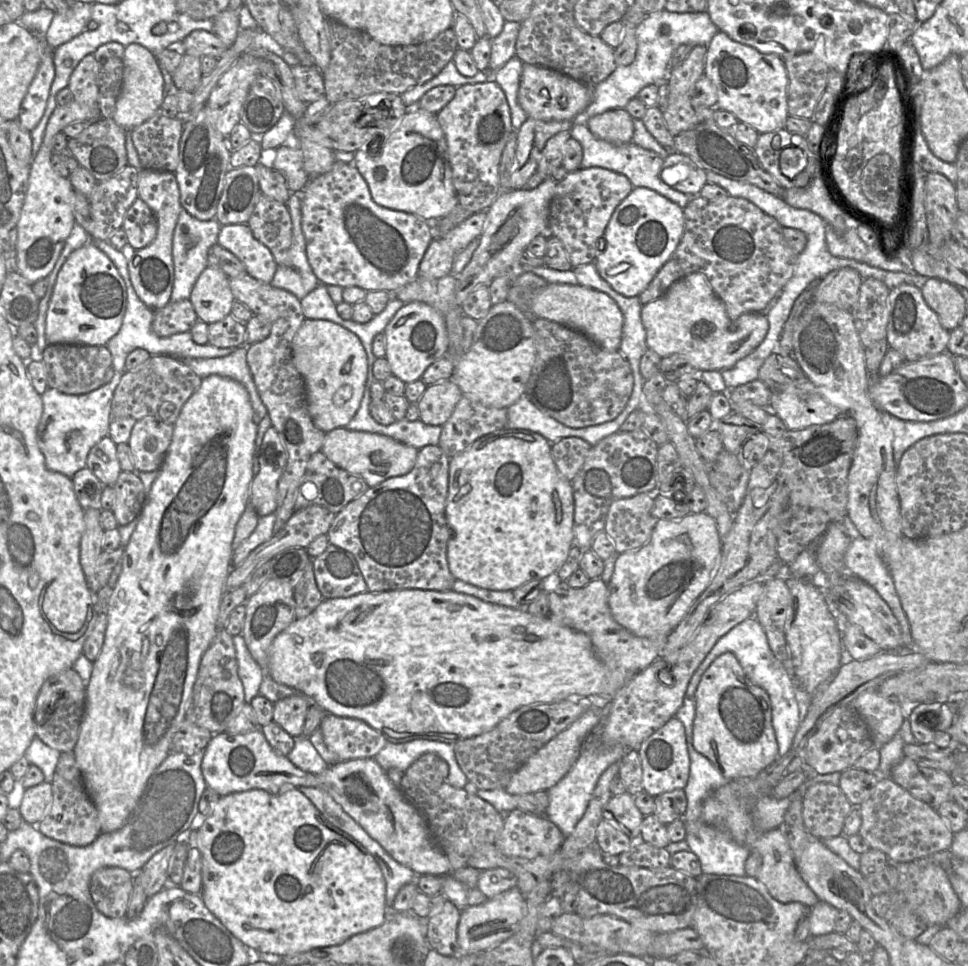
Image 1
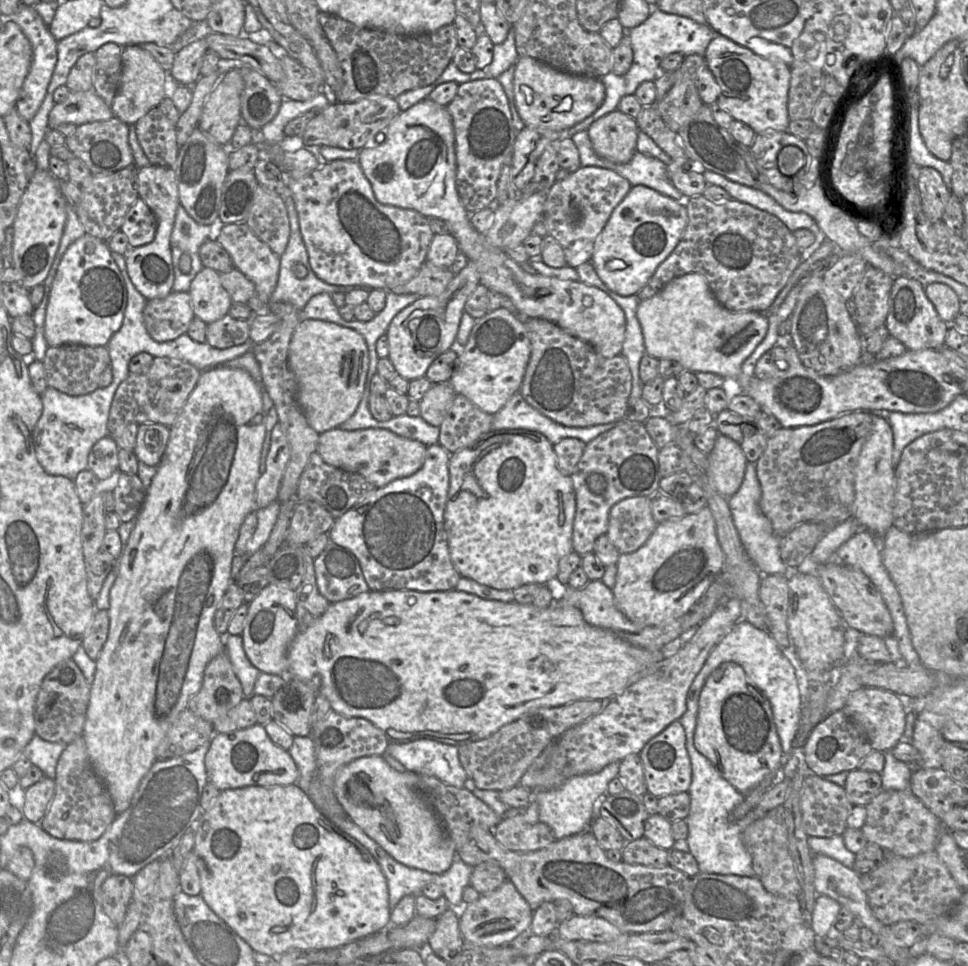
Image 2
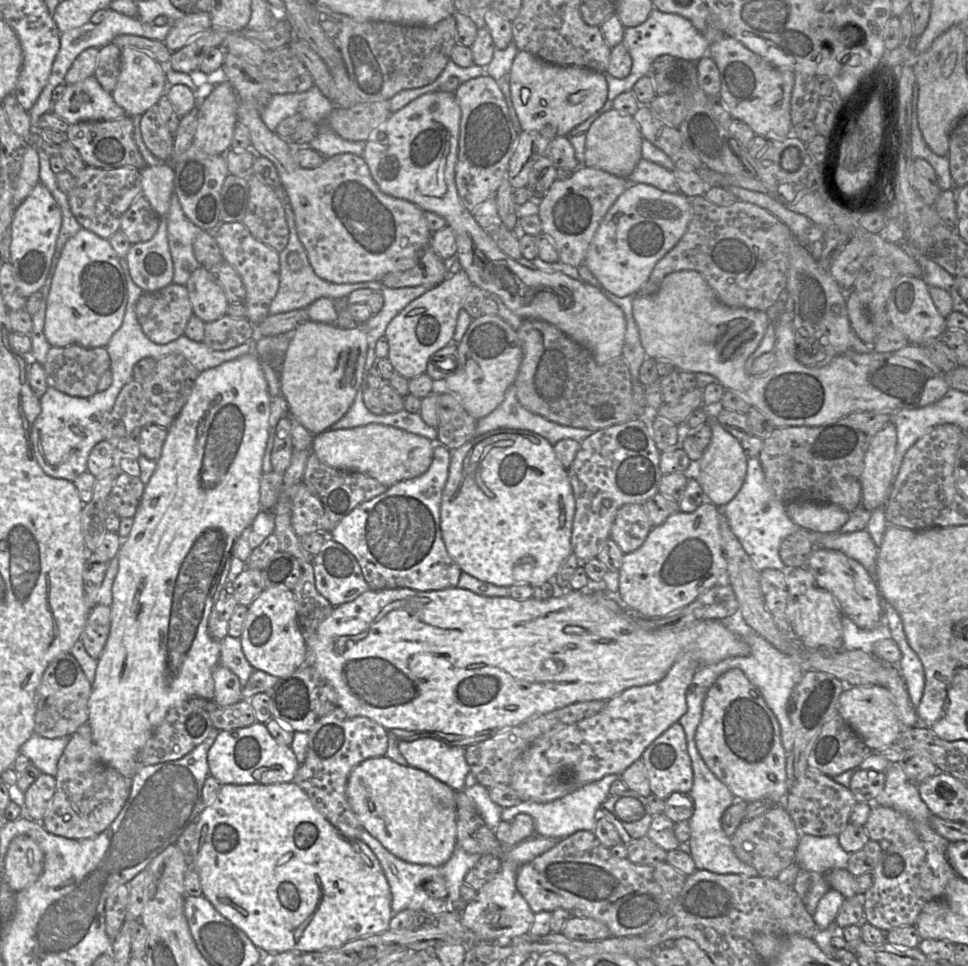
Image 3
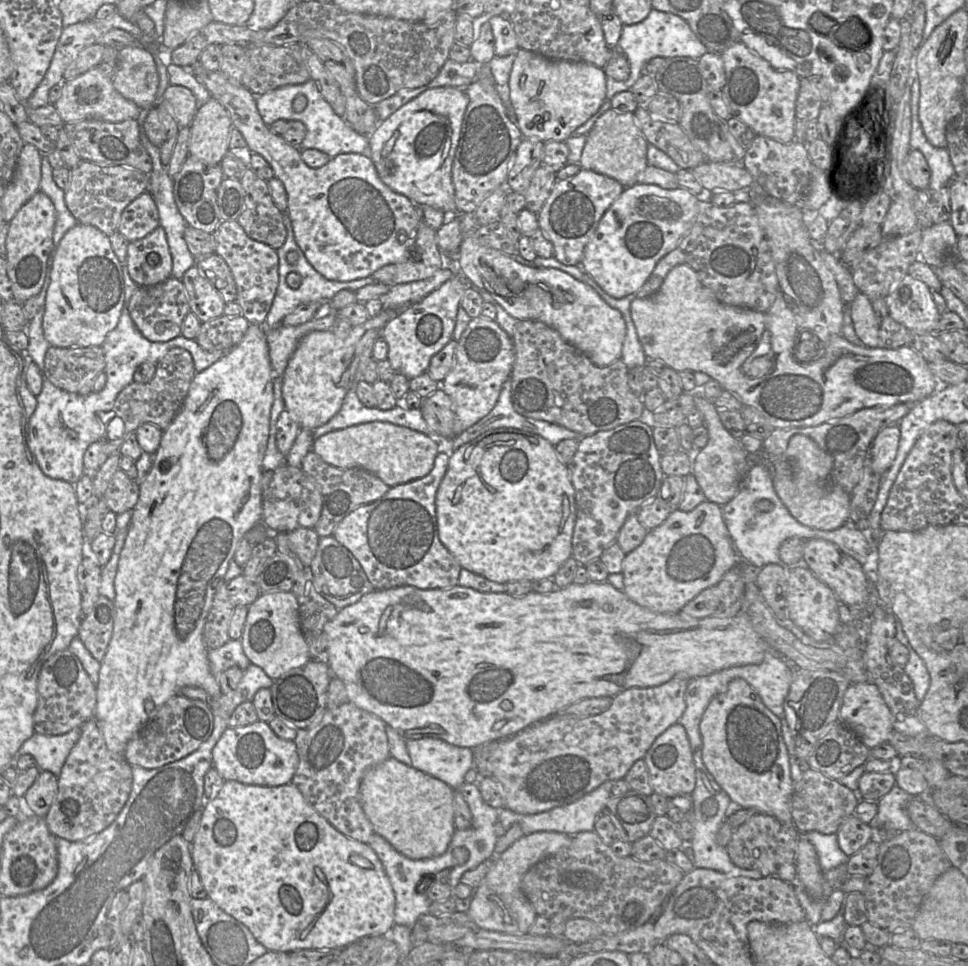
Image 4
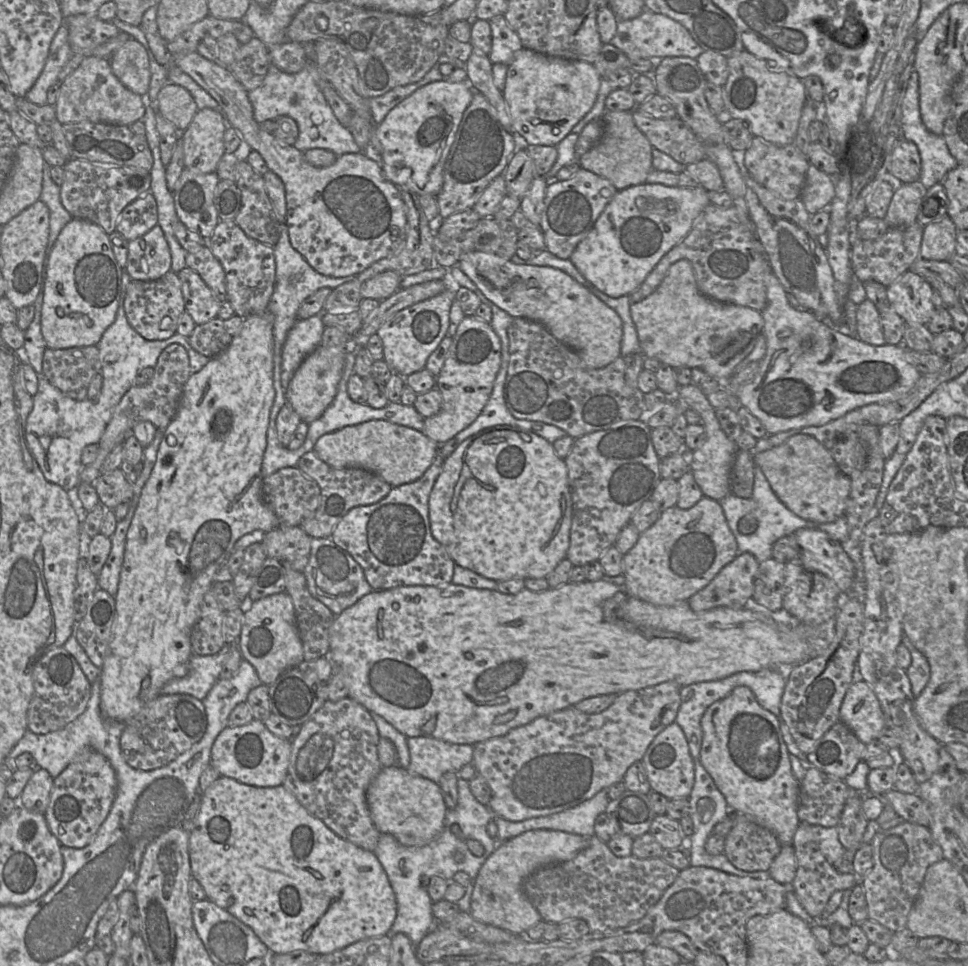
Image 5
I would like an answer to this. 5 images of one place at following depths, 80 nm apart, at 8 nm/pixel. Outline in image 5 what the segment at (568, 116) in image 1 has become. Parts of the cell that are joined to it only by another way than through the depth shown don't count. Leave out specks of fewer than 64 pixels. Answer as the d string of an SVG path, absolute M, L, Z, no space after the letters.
M523 47L508 64L503 90L511 131L521 135L529 145L557 146L592 109L601 80L593 64L548 56Z

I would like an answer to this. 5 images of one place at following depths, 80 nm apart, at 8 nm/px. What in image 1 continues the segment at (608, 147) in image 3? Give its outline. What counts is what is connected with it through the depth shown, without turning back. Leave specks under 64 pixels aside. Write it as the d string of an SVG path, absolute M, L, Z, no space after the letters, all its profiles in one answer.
M624 108L595 115L588 120L587 126L594 136L614 144L629 143L634 135L633 118Z

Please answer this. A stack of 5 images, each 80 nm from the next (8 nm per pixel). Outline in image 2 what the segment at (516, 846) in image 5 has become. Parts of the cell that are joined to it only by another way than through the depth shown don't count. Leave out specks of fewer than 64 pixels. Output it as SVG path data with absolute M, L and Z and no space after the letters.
M510 879L494 891L480 895L476 901L456 909L459 929L466 945L497 947L509 944L520 935L530 934L533 910Z

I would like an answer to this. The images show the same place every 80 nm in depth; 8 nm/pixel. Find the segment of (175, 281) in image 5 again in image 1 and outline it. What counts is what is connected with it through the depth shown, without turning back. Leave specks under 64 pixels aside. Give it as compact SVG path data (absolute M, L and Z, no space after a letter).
M190 299L168 302L165 306L154 309L152 330L160 337L188 332L197 322L198 317Z

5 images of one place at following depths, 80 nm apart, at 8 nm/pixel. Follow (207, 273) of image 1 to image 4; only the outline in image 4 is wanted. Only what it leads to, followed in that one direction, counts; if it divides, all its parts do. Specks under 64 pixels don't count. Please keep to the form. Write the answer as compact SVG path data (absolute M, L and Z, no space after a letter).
M194 265L182 277L190 311L201 323L223 315L225 302L214 285Z

